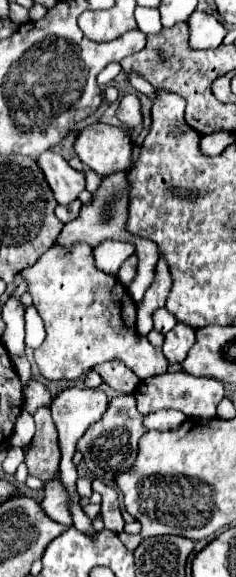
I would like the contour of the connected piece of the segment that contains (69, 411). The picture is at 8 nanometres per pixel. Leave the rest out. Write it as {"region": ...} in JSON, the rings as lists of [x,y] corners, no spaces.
{"region":[[[72,386],[72,388],[66,388],[62,390],[50,404],[50,410],[52,410],[52,418],[54,418],[54,424],[58,428],[58,443],[61,450],[62,458],[60,462],[61,480],[65,486],[65,489],[70,495],[69,508],[72,515],[73,526],[82,532],[90,536],[96,536],[97,531],[92,527],[92,520],[83,512],[81,505],[79,504],[79,495],[77,493],[76,481],[78,479],[78,473],[75,465],[73,464],[74,450],[76,450],[76,442],[80,440],[80,436],[86,432],[86,428],[90,424],[94,424],[98,418],[102,418],[106,406],[108,406],[108,396],[100,390],[92,390],[92,388],[86,388],[86,386]]]}

